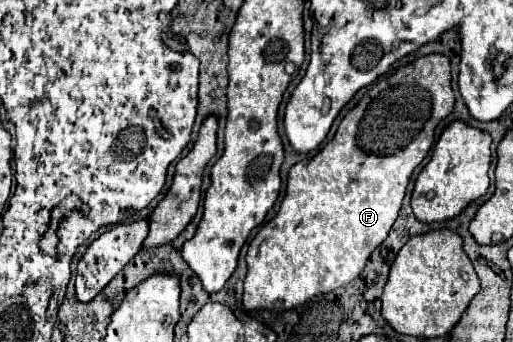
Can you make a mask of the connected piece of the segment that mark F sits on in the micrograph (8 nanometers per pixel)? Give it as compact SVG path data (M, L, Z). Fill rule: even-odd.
M430 54L398 68L370 86L362 100L342 118L334 138L314 158L290 168L286 196L276 216L258 230L248 246L244 310L290 310L316 294L332 292L358 278L372 250L386 240L398 218L410 174L426 158L438 122L454 108L450 78L450 62L442 54Z

